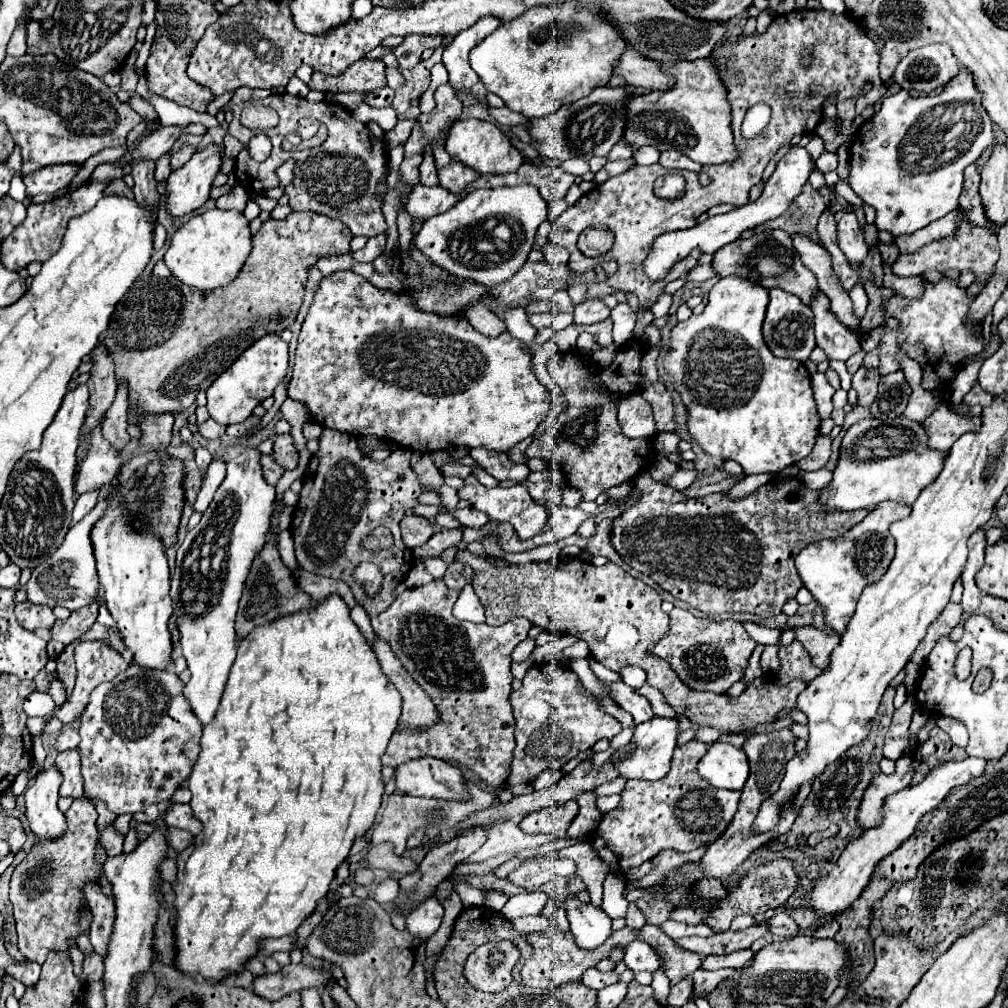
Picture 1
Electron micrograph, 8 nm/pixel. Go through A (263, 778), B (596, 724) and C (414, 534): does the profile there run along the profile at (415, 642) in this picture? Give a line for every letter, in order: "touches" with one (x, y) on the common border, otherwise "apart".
A: touches (385, 749)
B: touches (513, 736)
C: apart

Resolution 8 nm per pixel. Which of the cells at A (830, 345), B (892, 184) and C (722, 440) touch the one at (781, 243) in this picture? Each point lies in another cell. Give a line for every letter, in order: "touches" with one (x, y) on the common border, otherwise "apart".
A: touches (815, 299)
B: apart
C: touches (747, 278)

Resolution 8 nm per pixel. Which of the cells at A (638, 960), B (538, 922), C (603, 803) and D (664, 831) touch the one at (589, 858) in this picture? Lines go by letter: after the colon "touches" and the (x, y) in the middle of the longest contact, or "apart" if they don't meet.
A: apart
B: apart
C: apart
D: touches (599, 856)

